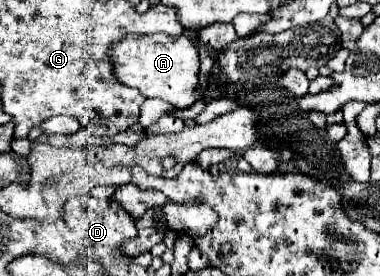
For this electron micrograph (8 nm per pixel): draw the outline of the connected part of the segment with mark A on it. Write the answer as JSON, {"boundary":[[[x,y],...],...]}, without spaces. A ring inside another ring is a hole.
{"boundary":[[[163,33],[157,35],[143,35],[143,37],[125,37],[117,41],[113,47],[113,67],[115,77],[129,85],[139,89],[145,97],[159,97],[167,103],[171,103],[177,109],[189,109],[195,101],[203,99],[203,91],[199,91],[199,53],[195,43],[181,35],[181,37],[169,37]]]}

